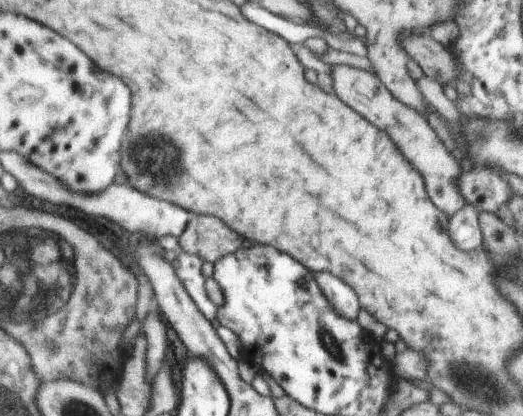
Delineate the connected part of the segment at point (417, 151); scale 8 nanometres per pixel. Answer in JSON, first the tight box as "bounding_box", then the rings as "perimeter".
{"bounding_box":[331,64,464,215],"perimeter":[[[345,64],[331,66],[332,93],[348,104],[357,115],[364,116],[369,123],[374,124],[381,131],[386,132],[391,140],[399,148],[403,159],[410,164],[423,177],[424,186],[427,188],[429,199],[447,215],[453,215],[464,206],[464,197],[460,193],[458,182],[460,181],[459,165],[457,161],[445,151],[433,129],[427,125],[427,121],[417,115],[414,109],[409,109],[400,100],[395,101],[391,92],[381,83],[375,74],[366,70],[353,69]]]}

